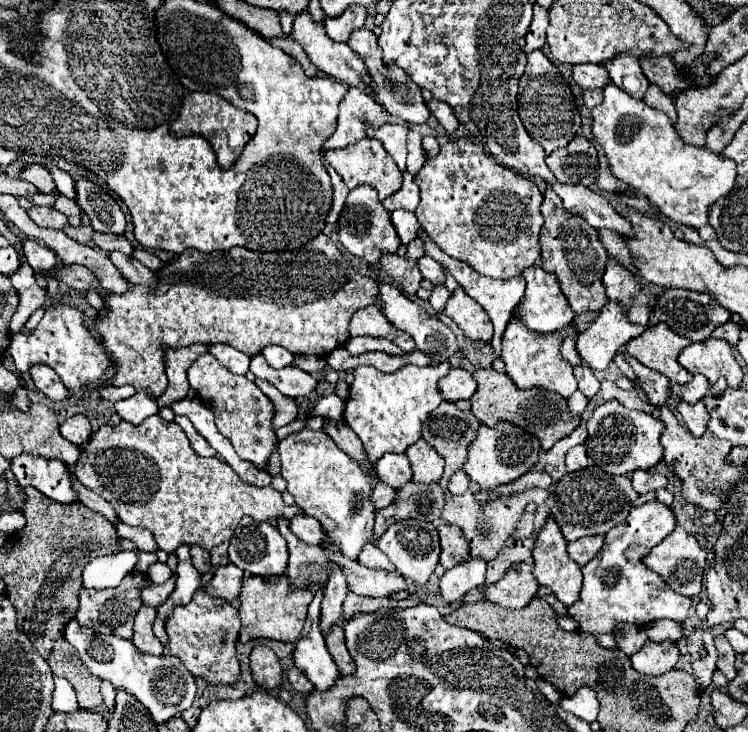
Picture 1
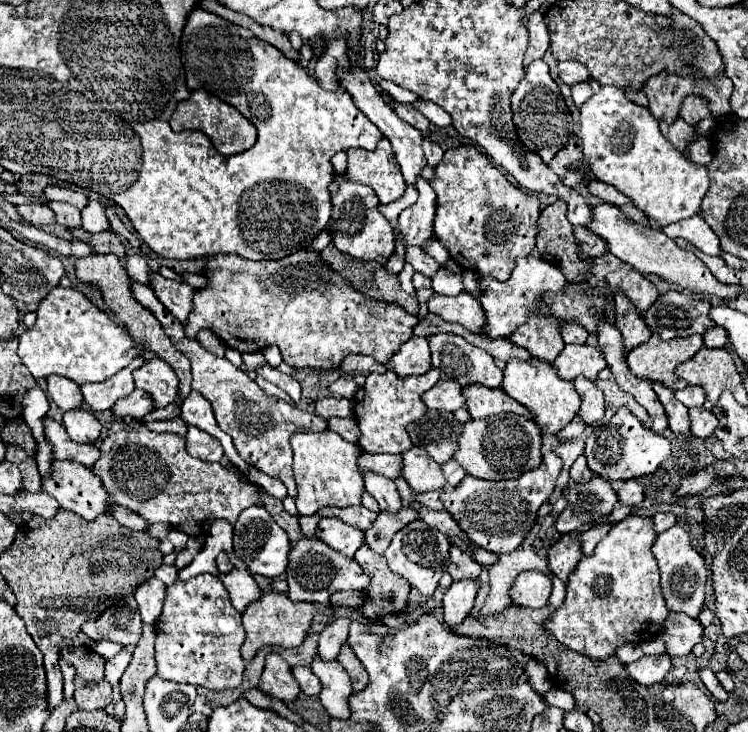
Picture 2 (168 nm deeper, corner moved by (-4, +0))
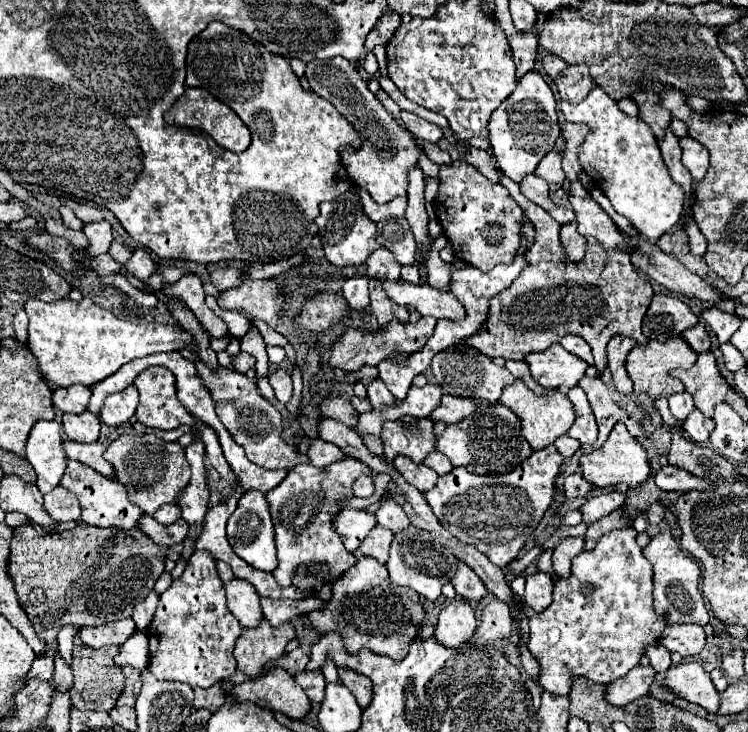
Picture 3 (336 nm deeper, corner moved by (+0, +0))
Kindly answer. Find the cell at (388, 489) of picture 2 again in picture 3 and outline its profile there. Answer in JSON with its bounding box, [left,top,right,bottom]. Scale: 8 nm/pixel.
[376,497,410,535]

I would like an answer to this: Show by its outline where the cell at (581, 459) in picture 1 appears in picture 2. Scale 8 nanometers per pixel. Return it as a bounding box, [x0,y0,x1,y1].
[570,455,594,481]

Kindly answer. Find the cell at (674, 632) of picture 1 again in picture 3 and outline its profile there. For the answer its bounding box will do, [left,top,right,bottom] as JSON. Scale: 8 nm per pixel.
[660,625,706,657]

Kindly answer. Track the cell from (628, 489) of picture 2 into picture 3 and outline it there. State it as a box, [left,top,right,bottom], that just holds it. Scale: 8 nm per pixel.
[582,491,626,525]

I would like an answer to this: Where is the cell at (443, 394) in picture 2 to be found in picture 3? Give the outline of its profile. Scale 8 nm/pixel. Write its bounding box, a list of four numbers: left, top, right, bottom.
[378,385,442,421]

